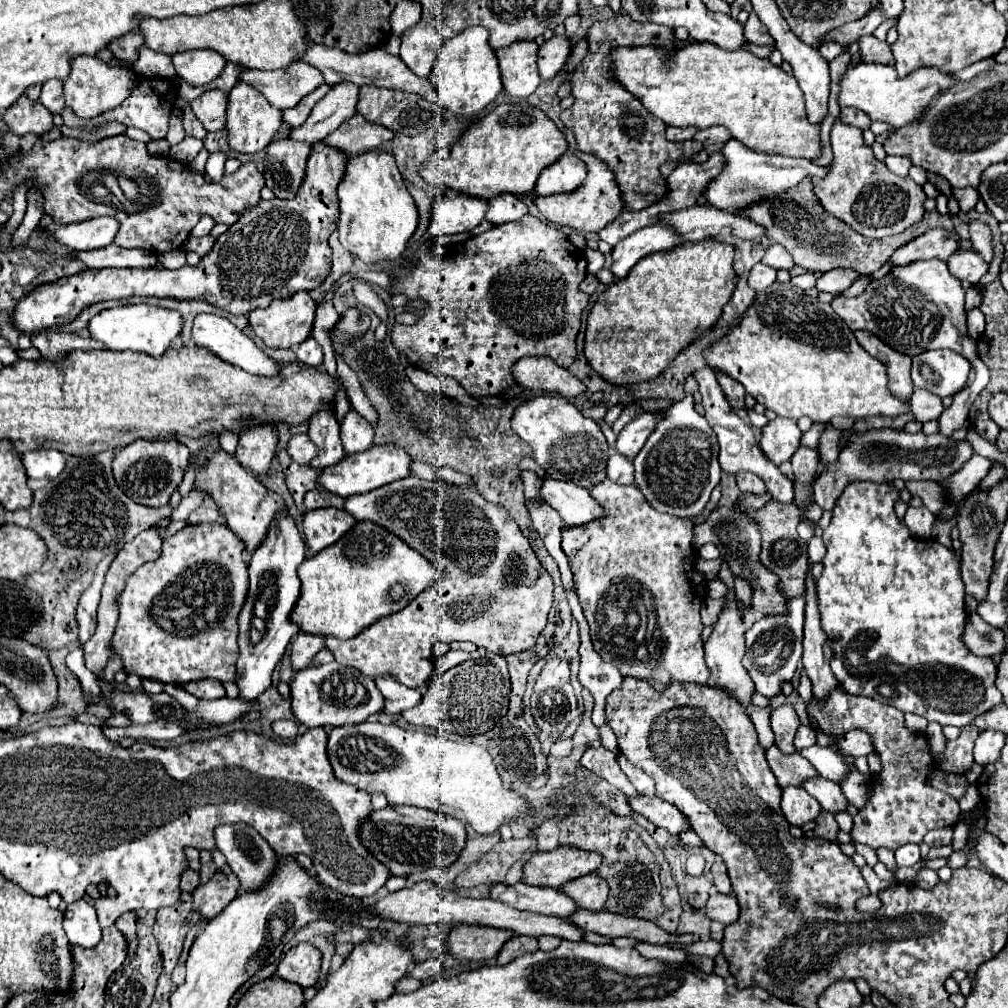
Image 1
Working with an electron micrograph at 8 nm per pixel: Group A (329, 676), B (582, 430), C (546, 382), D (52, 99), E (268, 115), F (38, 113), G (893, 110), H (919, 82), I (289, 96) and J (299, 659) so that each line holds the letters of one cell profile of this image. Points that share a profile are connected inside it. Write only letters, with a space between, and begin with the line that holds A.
A
B
C
D
E
F
G H
I
J

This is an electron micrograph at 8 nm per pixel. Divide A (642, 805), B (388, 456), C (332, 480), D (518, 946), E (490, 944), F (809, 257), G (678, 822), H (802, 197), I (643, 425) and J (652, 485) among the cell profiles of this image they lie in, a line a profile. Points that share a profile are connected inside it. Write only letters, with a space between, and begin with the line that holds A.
A G
B C
D
E
F H
I
J

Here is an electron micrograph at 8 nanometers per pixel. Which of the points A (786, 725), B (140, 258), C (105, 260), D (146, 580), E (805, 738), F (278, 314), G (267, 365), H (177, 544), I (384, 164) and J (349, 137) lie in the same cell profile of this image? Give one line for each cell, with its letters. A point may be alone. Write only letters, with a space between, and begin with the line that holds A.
A
B C
D H
E
F
G
I
J

